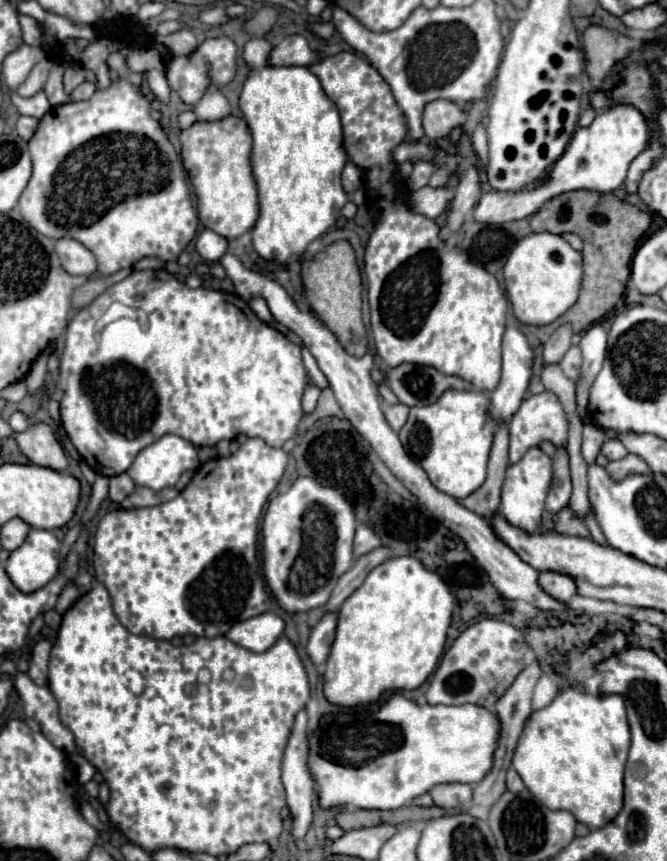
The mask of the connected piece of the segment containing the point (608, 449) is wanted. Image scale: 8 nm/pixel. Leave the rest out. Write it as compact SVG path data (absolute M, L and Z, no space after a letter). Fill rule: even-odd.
M612 438L612 440L606 440L604 444L602 444L602 450L600 450L608 460L620 460L620 458L624 458L626 454L628 454L628 450L624 448L624 444L620 442L620 440L616 440L616 438Z

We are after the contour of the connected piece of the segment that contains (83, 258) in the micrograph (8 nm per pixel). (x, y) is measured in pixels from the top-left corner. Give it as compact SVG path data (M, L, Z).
M60 238L56 240L56 252L60 256L62 268L72 276L90 276L96 272L96 258L94 254L84 248L78 240Z

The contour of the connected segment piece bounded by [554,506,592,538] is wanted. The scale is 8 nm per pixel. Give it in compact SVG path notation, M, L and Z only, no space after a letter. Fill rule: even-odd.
M564 508L564 512L560 512L560 516L556 516L556 524L554 524L554 532L558 534L566 534L566 536L580 536L580 538L592 538L586 522L580 520L580 516L576 516L576 512L572 512L572 508Z

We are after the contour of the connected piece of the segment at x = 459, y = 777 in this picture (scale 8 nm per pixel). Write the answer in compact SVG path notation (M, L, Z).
M394 692L380 708L376 710L370 710L370 708L364 708L364 706L358 706L358 708L342 708L338 712L330 712L330 714L324 714L322 720L320 720L320 726L308 736L308 770L312 772L312 780L314 780L314 786L318 790L318 804L320 808L324 810L330 810L330 808L338 808L338 806L346 806L346 808L362 808L362 810L394 810L394 808L400 808L408 802L412 802L416 796L422 796L426 794L432 786L436 784L444 784L444 782L466 782L466 784L476 784L480 782L486 772L490 770L492 766L492 752L498 744L498 730L500 730L500 722L498 718L488 712L486 708L482 706L474 706L474 704L462 704L462 706L456 706L456 704L450 704L450 706L444 706L444 704L436 704L436 706L430 706L430 704L416 704L408 698L404 698L402 694Z

